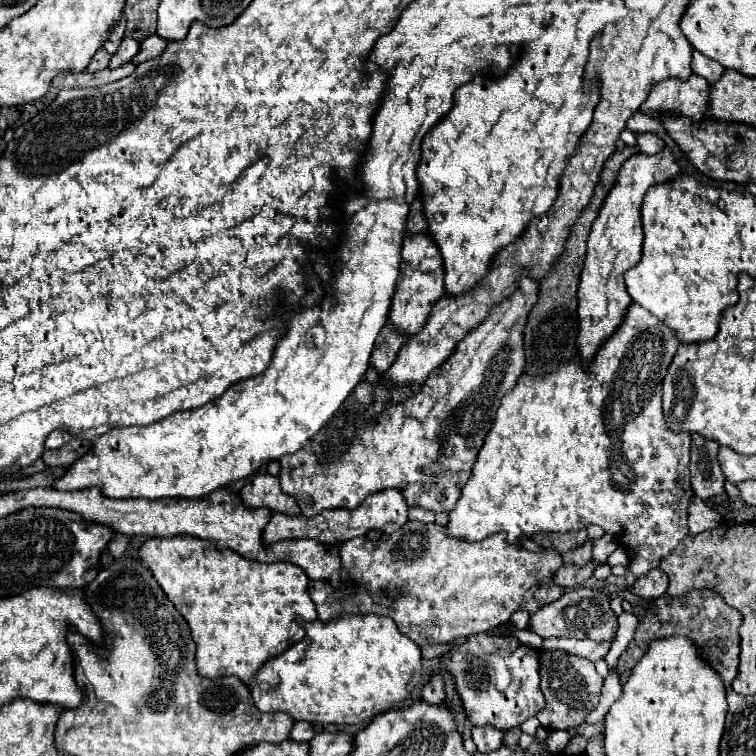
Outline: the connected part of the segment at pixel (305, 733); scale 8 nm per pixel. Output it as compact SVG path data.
M297 721L293 723L293 731L289 733L289 739L293 741L299 741L299 743L305 743L313 737L313 725L311 723L305 723L305 721Z

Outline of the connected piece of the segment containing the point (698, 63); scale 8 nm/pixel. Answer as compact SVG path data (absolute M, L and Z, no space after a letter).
M697 51L693 53L691 69L693 69L695 75L707 79L707 83L711 83L711 85L715 85L715 83L721 79L721 75L725 73L725 69L723 69L717 61L713 61L713 59L709 59L709 57L697 53Z

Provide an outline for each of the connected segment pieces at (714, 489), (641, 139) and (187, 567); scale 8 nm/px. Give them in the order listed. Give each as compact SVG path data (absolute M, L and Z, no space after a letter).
M691 435L691 485L695 495L703 501L723 495L725 493L725 477L717 463L717 449L715 441L703 439L701 435Z
M641 133L641 135L637 135L637 147L641 153L653 155L653 153L659 153L665 147L665 143L663 143L663 139L659 139L653 133Z
M189 535L169 537L169 539L147 539L139 549L141 559L149 565L153 577L163 587L169 601L175 609L185 617L191 637L197 645L195 663L199 675L207 679L217 677L237 677L241 683L251 683L257 669L263 667L265 661L283 653L289 645L301 641L305 637L305 623L313 623L317 619L315 603L309 597L309 577L301 567L285 561L277 563L261 563L253 559L245 559L233 549L217 549L215 543L193 539Z

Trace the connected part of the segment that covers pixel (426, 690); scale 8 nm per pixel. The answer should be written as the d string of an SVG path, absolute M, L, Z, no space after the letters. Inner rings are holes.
M433 677L425 687L423 687L423 701L429 705L441 705L445 701L445 691L443 691L443 681L441 677Z

